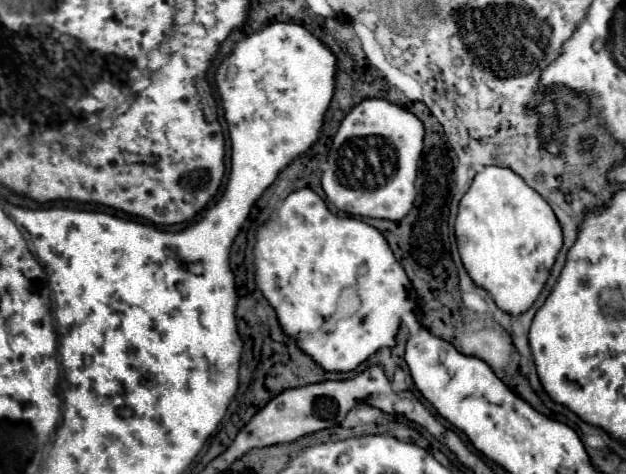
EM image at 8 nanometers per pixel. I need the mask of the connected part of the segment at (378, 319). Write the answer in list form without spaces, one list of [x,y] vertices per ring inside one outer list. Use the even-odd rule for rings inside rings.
[[[309,187],[293,191],[283,201],[277,215],[257,231],[255,279],[273,305],[283,331],[325,371],[353,371],[375,351],[395,345],[401,327],[401,311],[417,311],[417,293],[405,269],[393,257],[383,233],[359,219],[333,215],[325,201]],[[347,287],[355,287],[359,309],[351,317],[341,317],[337,315],[337,301]]]

